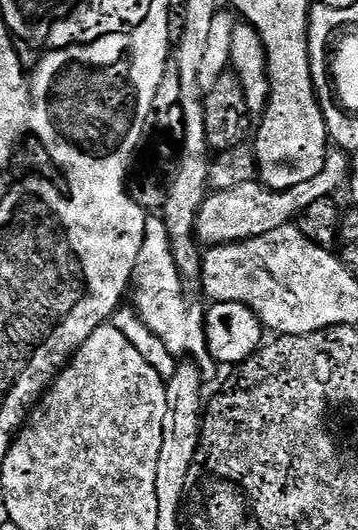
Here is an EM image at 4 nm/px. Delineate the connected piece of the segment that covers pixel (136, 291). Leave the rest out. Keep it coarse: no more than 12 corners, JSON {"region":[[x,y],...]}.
{"region":[[164,215],[145,218],[132,307],[178,358],[208,361]]}

